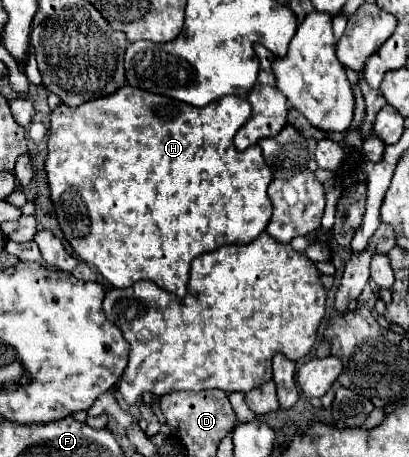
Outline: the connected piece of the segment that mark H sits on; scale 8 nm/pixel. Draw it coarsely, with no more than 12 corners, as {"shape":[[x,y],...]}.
{"shape":[[134,86],[50,114],[74,254],[184,296],[250,244],[272,172],[250,104]]}

